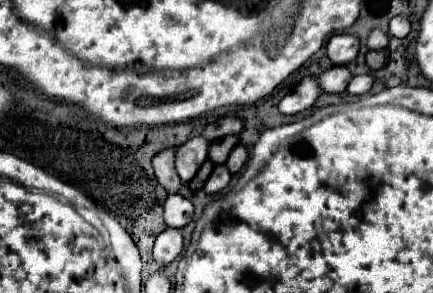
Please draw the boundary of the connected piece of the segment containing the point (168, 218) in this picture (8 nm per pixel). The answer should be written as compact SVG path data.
M180 193L166 197L164 221L168 227L182 229L184 225L188 225L192 221L192 215L194 215L194 205L186 197L182 197Z

